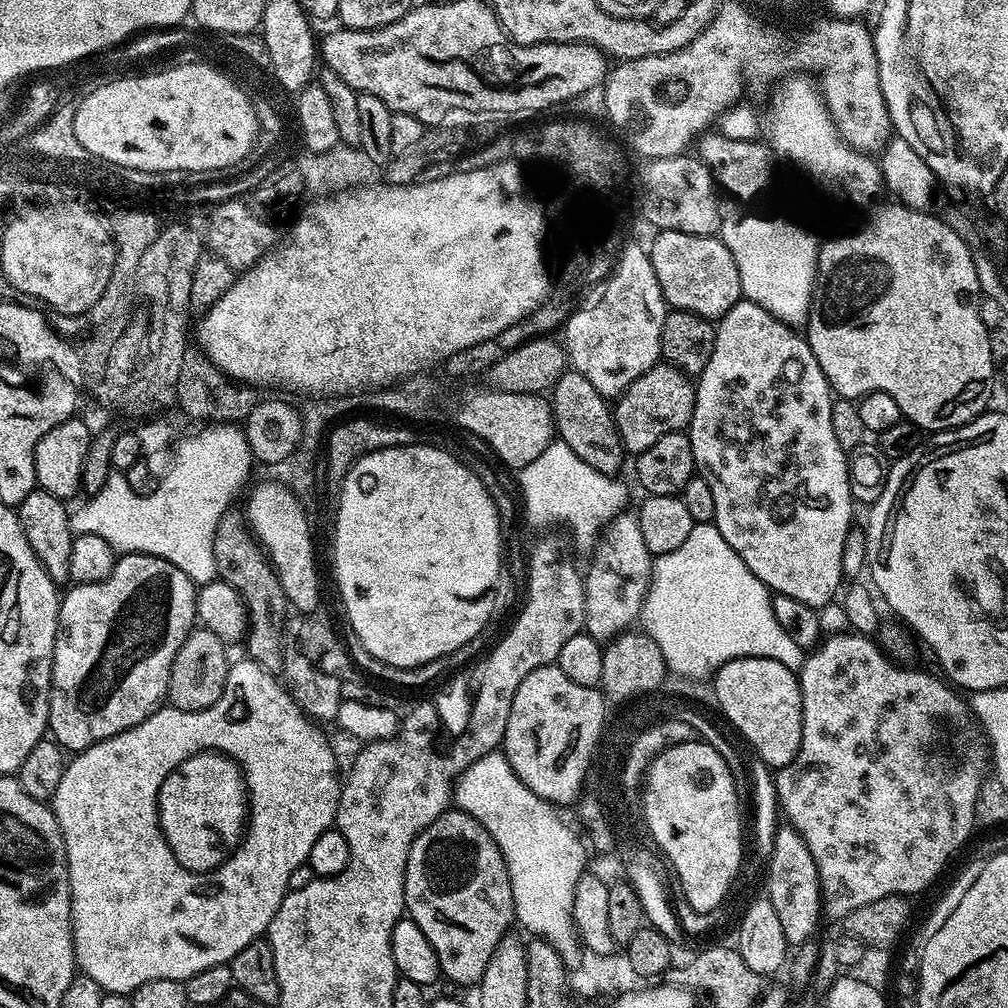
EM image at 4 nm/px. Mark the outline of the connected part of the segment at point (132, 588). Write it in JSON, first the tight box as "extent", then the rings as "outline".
{"extent":[48,552,198,754],"outline":[[[129,552],[117,559],[106,578],[69,589],[60,601],[60,623],[52,651],[48,728],[51,739],[75,754],[86,752],[92,744],[138,726],[161,707],[168,695],[168,679],[174,658],[198,620],[198,588],[191,578],[178,570],[178,566],[157,556],[148,556],[145,552]]]}

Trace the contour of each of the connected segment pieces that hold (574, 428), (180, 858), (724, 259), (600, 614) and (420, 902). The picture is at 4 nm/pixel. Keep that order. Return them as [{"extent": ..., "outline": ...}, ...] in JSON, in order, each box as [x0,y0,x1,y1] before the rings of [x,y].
[{"extent":[550,370,626,474],"outline":[[[575,370],[565,371],[550,394],[550,407],[557,437],[582,462],[594,466],[594,470],[605,474],[619,473],[624,464],[626,449],[620,441],[620,432],[616,428],[616,418],[609,401],[591,385],[590,380]]]},{"extent":[156,750,248,874],"outline":[[[215,750],[186,758],[162,782],[156,813],[174,858],[190,874],[219,868],[235,852],[246,831],[248,793],[244,773],[231,756]]]},{"extent":[650,228,742,318],"outline":[[[669,228],[657,231],[655,235],[652,244],[650,243],[652,265],[662,286],[662,294],[673,309],[693,312],[705,318],[719,318],[725,316],[742,299],[738,266],[734,262],[732,251],[724,245],[719,235],[695,236]]]},{"extent":[583,510,654,642],"outline":[[[625,510],[613,518],[604,529],[599,544],[596,561],[586,572],[584,581],[588,609],[584,615],[583,631],[601,642],[611,642],[639,621],[644,597],[650,587],[654,557],[642,538],[639,515],[632,510]]]},{"extent":[404,812,516,985],"outline":[[[443,812],[433,824],[416,835],[406,864],[404,907],[407,919],[413,920],[418,930],[426,934],[430,946],[434,946],[441,973],[456,984],[479,985],[496,947],[509,935],[508,927],[514,924],[516,907],[508,877],[508,862],[492,835],[469,812]]]}]

